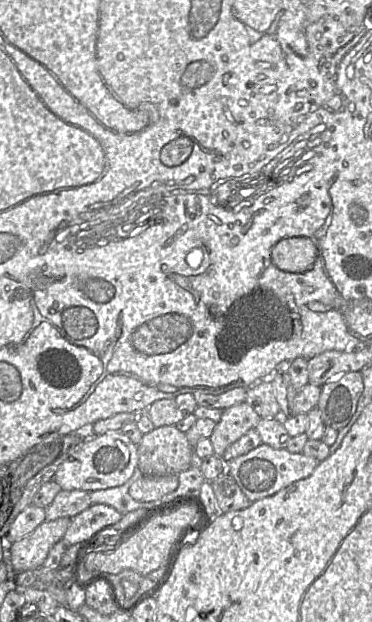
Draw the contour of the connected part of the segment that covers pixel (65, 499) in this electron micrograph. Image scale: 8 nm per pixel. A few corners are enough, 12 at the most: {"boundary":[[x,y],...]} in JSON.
{"boundary":[[63,490],[46,520],[73,518],[92,504],[88,491]]}

